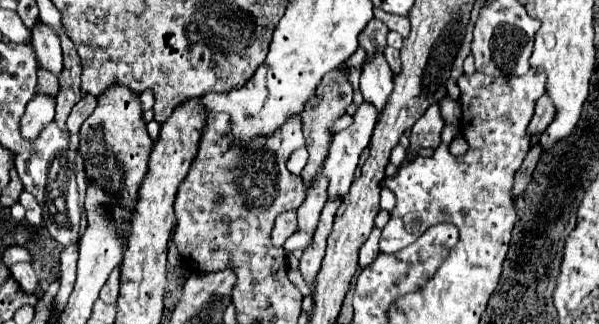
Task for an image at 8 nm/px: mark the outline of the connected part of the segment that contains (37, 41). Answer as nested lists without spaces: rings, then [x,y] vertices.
[[[39,19],[37,25],[31,29],[31,43],[35,47],[41,67],[57,75],[63,69],[63,57],[61,57],[61,45],[57,33]]]

